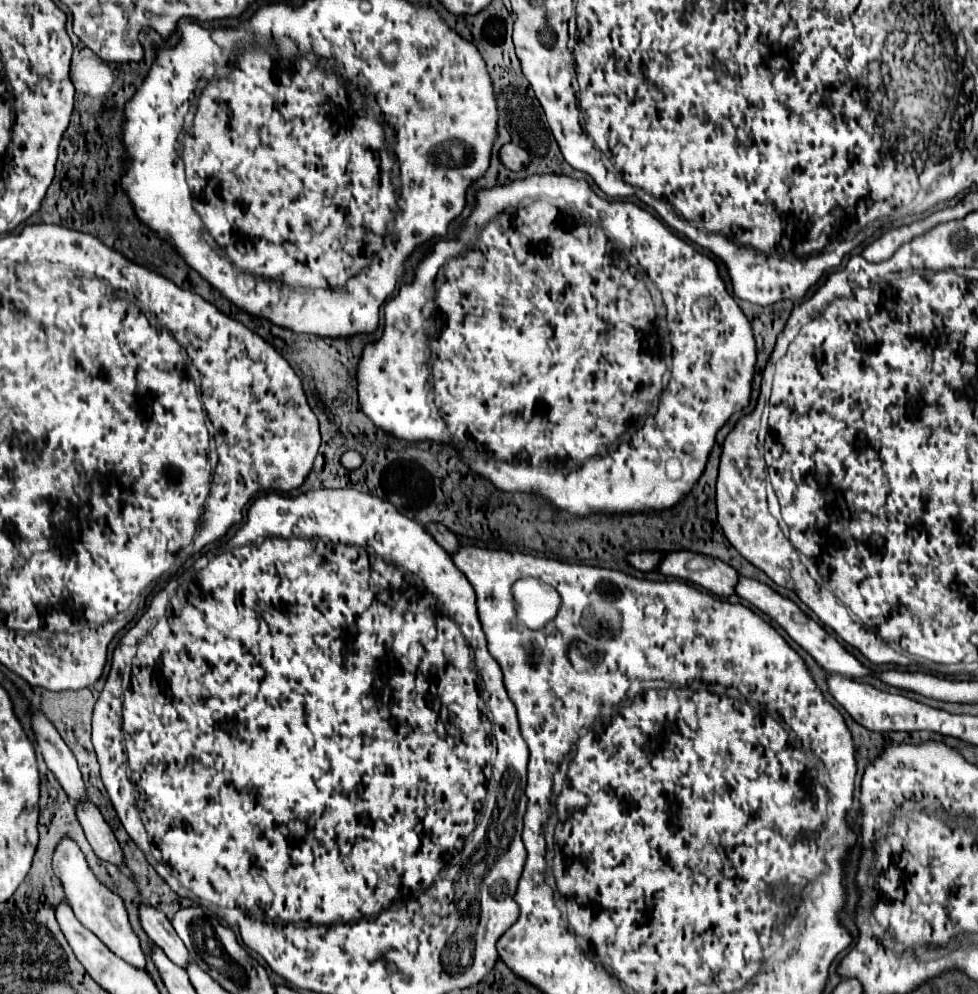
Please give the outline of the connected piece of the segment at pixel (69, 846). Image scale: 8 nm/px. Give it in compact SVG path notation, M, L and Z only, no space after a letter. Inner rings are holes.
M64 838L54 854L54 872L60 878L68 904L74 910L76 918L90 930L94 932L116 956L120 956L124 962L132 964L134 968L146 970L146 956L142 952L140 946L140 938L134 934L130 920L128 920L128 912L124 906L124 900L120 896L116 896L114 892L110 892L102 882L96 880L96 876L92 874L92 870L88 868L88 862L84 858L84 854L80 852L80 848L76 846L74 840Z

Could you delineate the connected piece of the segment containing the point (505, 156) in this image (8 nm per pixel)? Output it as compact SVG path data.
M510 142L510 144L502 146L500 160L502 160L502 164L506 168L510 168L514 172L520 172L524 166L530 164L530 154L524 148L520 148L520 146L516 146L516 144Z

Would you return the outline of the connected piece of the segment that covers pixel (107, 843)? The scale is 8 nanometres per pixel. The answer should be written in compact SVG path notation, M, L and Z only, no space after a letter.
M88 802L88 804L80 804L76 808L76 814L78 814L78 820L80 820L84 834L90 842L90 846L94 848L96 856L100 860L106 860L106 862L126 870L122 848L120 848L118 840L114 838L114 832L110 830L110 826L104 822L100 810L92 802Z

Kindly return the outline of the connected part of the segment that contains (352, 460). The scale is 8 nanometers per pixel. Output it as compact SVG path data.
M348 450L348 452L342 456L342 464L344 464L344 468L348 468L348 470L358 468L362 462L364 462L364 460L362 460L362 456L360 456L356 450Z

